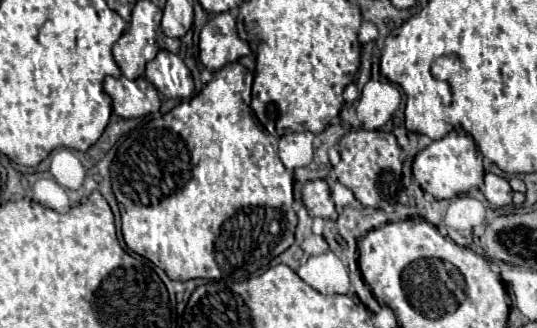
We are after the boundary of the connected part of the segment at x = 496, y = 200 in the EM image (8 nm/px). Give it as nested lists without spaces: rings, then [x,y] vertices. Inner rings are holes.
[[[486,173],[484,177],[484,195],[490,203],[490,207],[504,207],[512,203],[512,189],[504,177],[498,177],[494,173]]]

